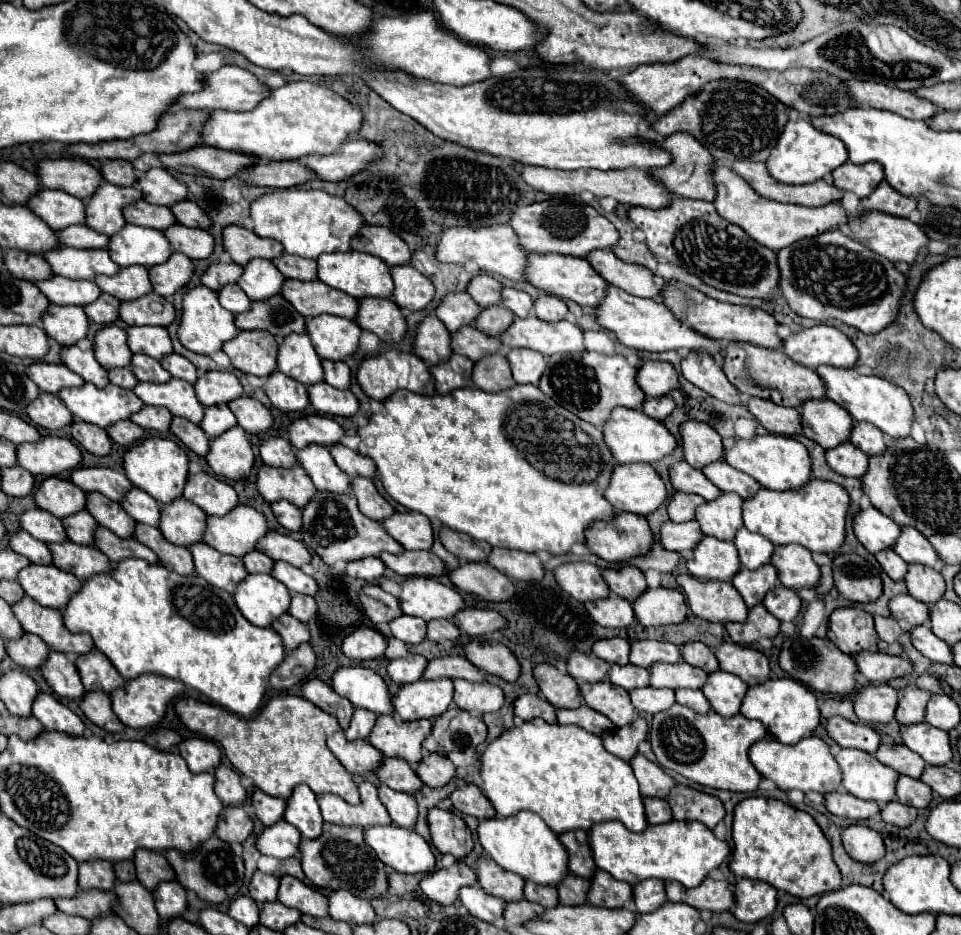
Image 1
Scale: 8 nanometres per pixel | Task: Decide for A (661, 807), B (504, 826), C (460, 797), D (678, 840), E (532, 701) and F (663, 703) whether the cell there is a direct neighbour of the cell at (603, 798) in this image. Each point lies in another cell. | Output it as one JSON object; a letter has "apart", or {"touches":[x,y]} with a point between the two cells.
{"A":{"touches":[644,811]},"B":{"touches":[534,813]},"C":{"touches":[489,801]},"D":{"touches":[621,824]},"E":{"touches":[540,718]},"F":"apart"}

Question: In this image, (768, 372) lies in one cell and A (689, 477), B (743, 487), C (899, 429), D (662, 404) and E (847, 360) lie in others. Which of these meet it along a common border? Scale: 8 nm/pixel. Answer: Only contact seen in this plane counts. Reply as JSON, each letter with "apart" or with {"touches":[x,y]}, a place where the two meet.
{"A":"apart","B":"apart","C":{"touches":[822,381]},"D":"apart","E":{"touches":[795,361]}}

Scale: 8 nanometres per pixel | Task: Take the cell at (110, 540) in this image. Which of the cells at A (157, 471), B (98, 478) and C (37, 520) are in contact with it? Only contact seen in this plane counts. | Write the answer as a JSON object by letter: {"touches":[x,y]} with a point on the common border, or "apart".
{"A":"apart","B":"apart","C":"apart"}

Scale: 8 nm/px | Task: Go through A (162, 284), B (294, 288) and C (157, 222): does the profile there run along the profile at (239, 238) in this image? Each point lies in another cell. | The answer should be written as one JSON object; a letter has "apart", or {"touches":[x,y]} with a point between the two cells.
{"A":"apart","B":"apart","C":"apart"}

